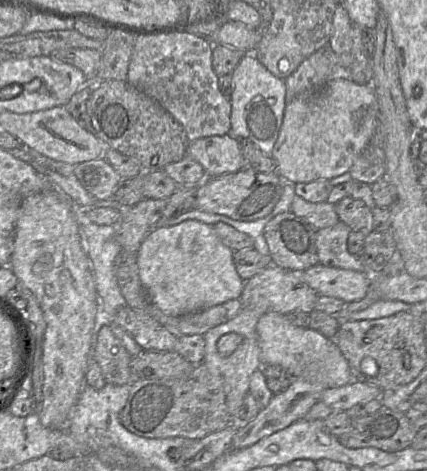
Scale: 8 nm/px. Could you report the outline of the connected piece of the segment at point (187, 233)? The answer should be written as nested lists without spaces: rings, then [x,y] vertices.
[[[185,220],[172,226],[156,227],[147,234],[137,252],[138,274],[149,300],[158,309],[171,316],[181,316],[240,298],[245,281],[236,271],[233,255],[234,251],[215,234],[213,225]]]

